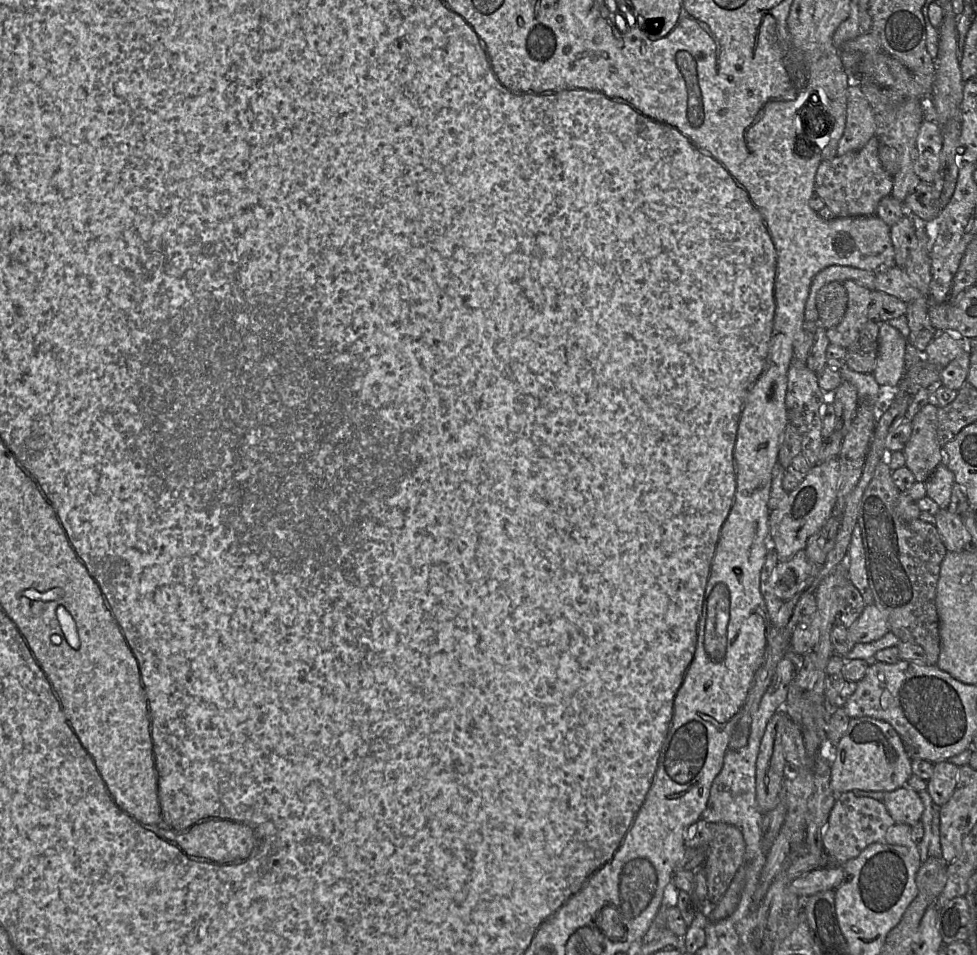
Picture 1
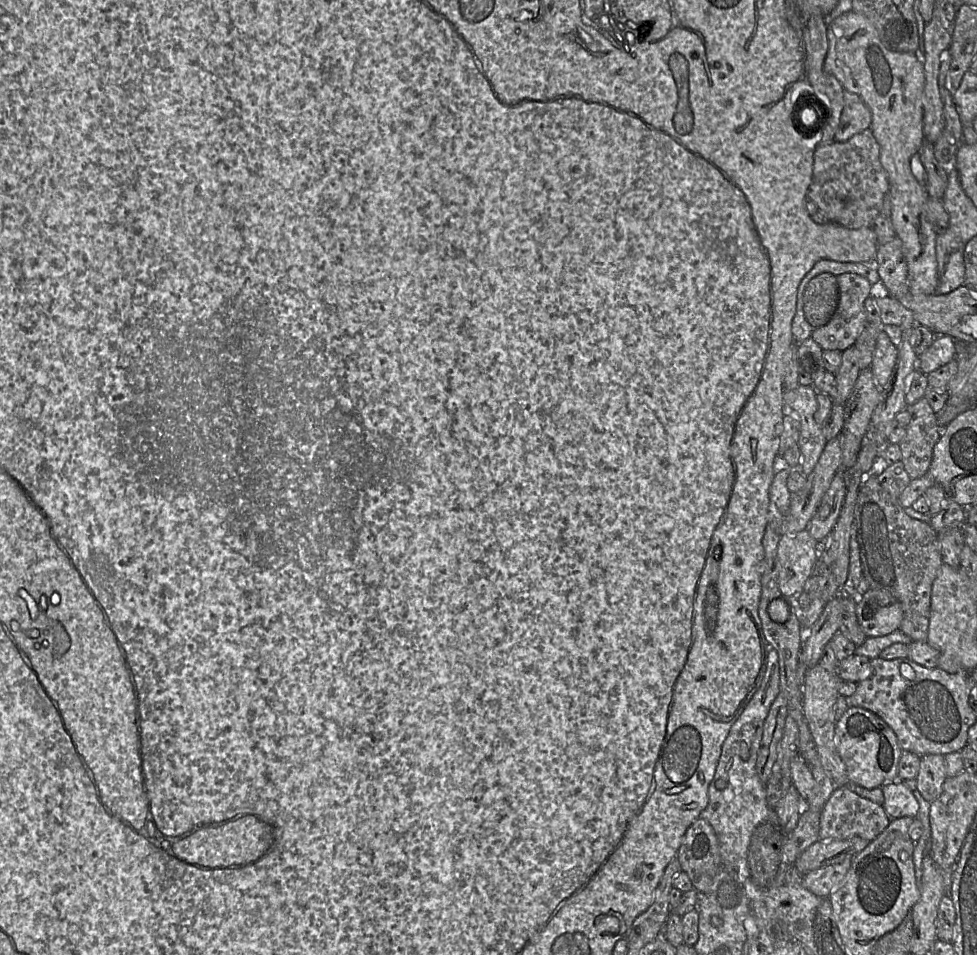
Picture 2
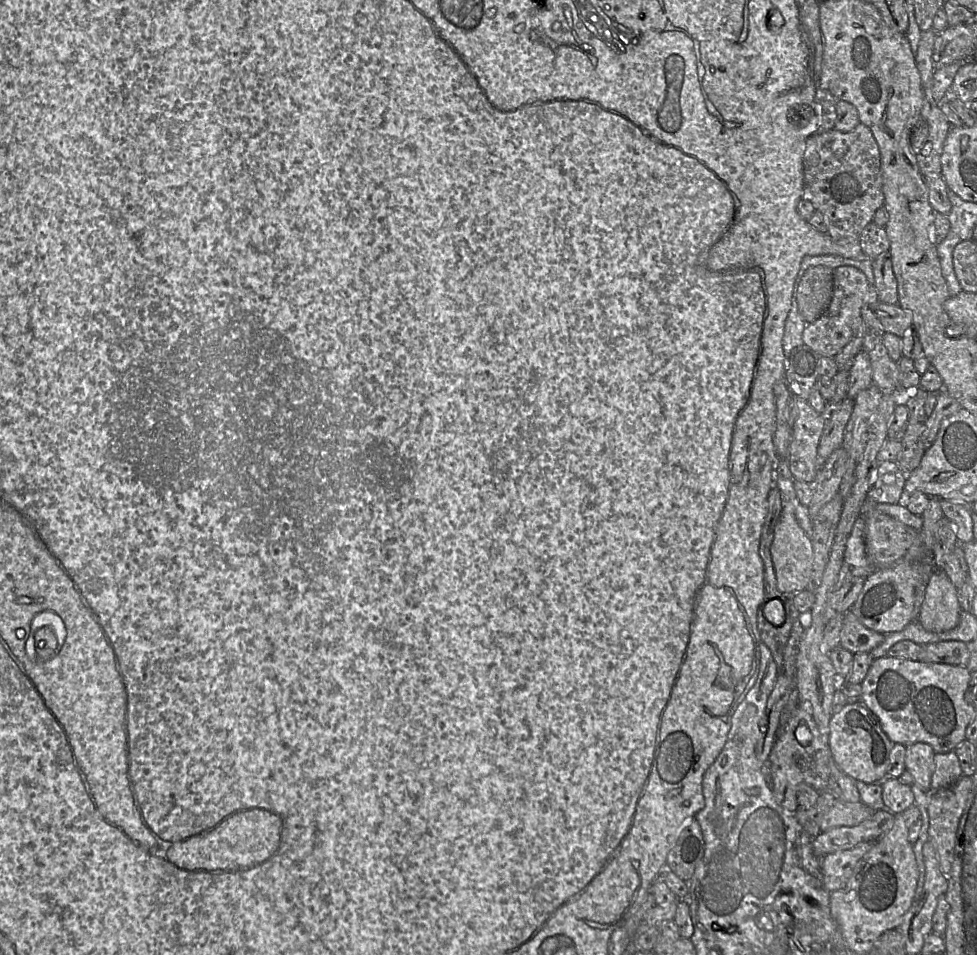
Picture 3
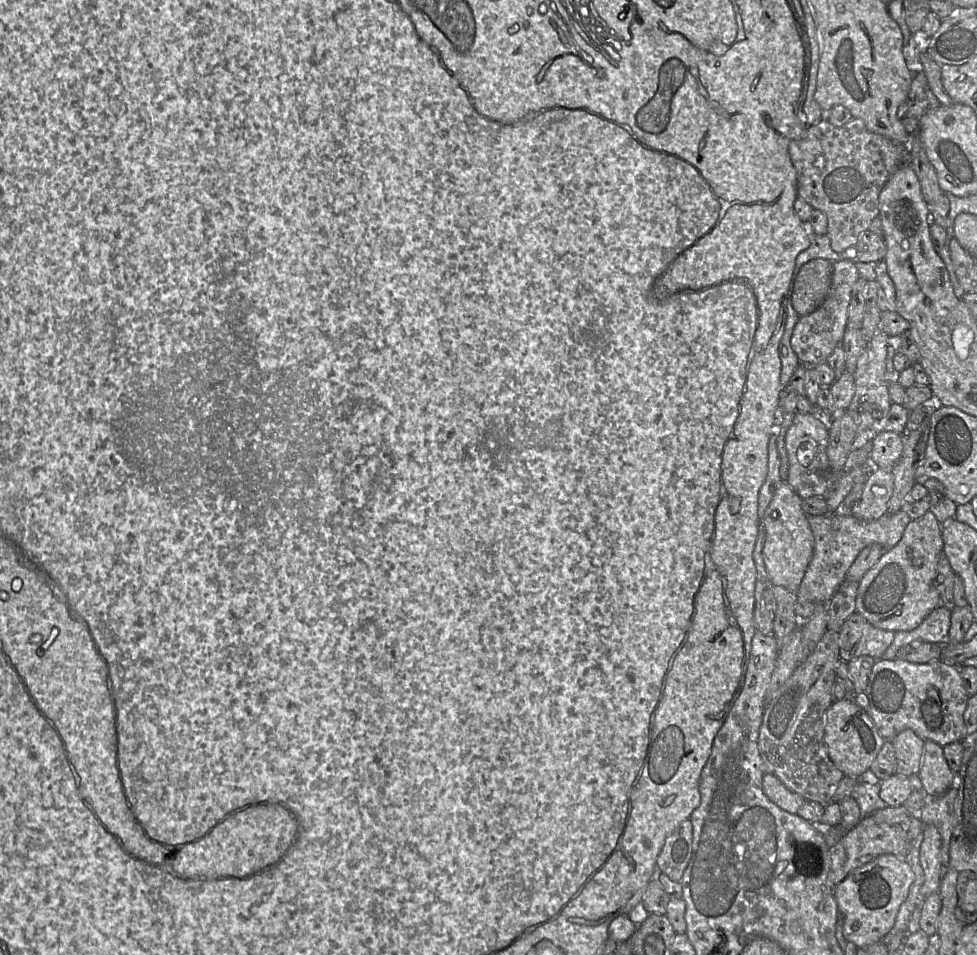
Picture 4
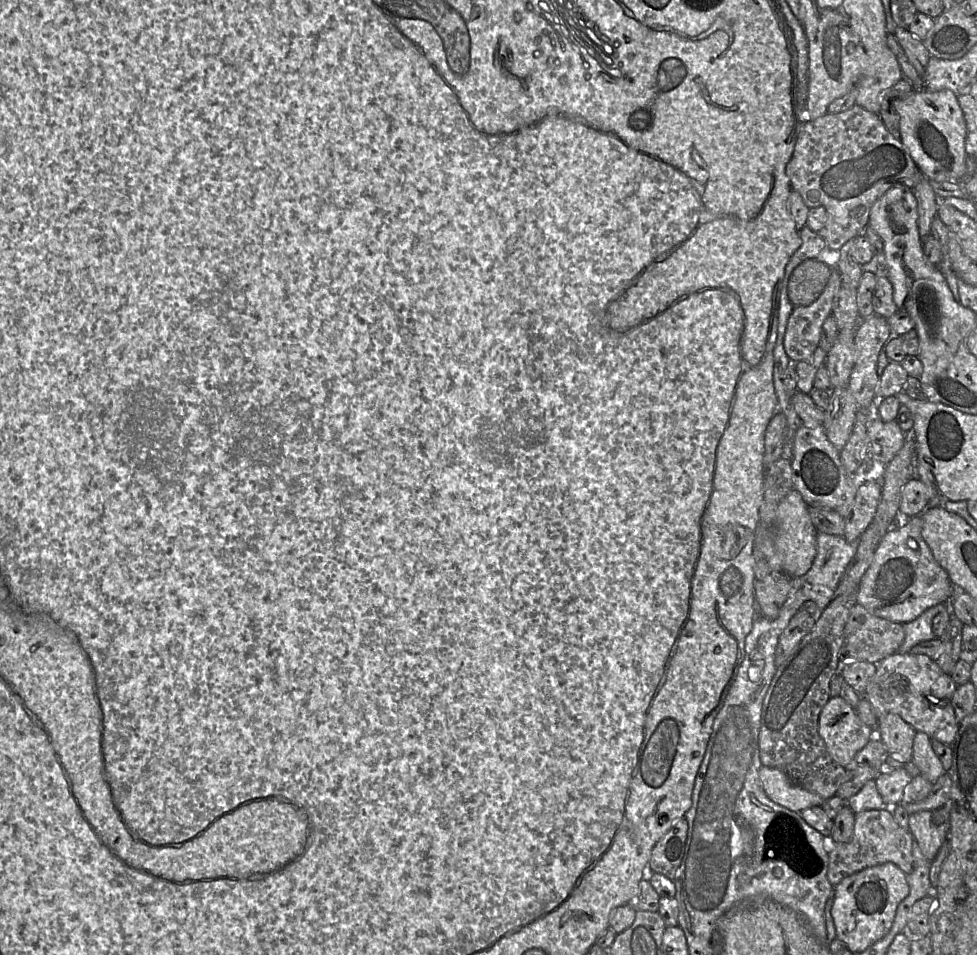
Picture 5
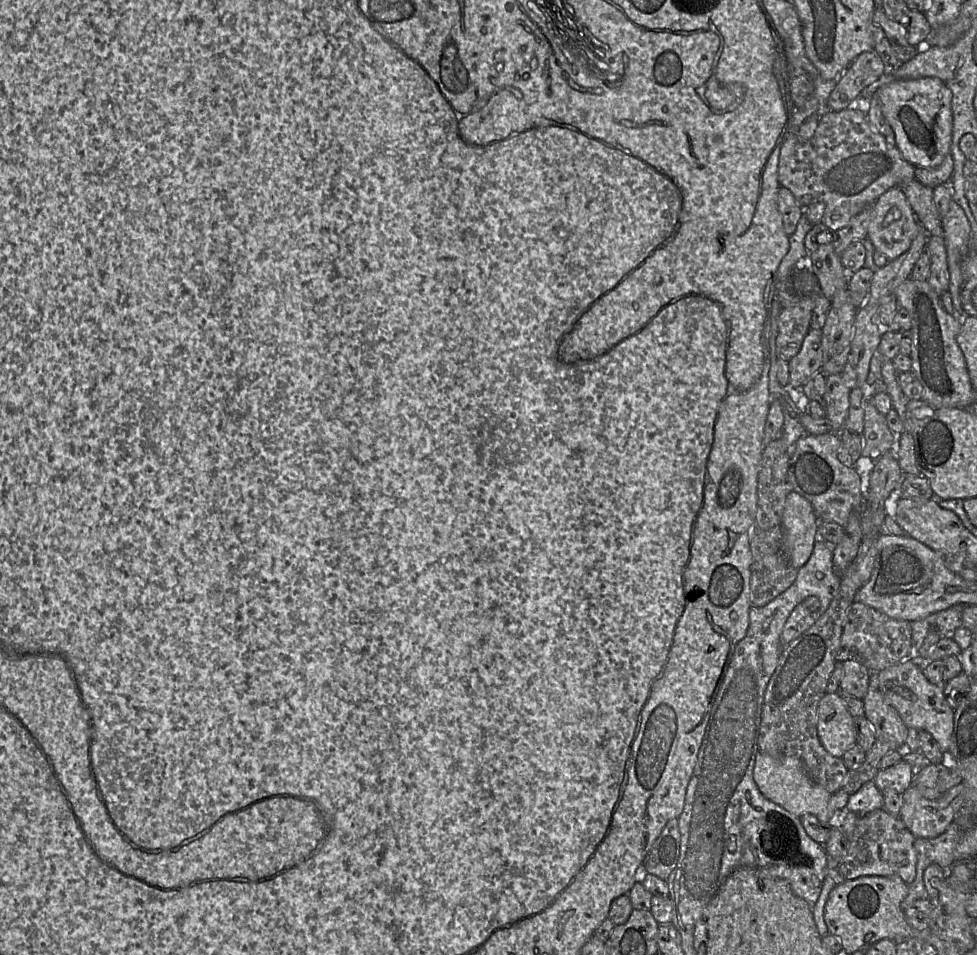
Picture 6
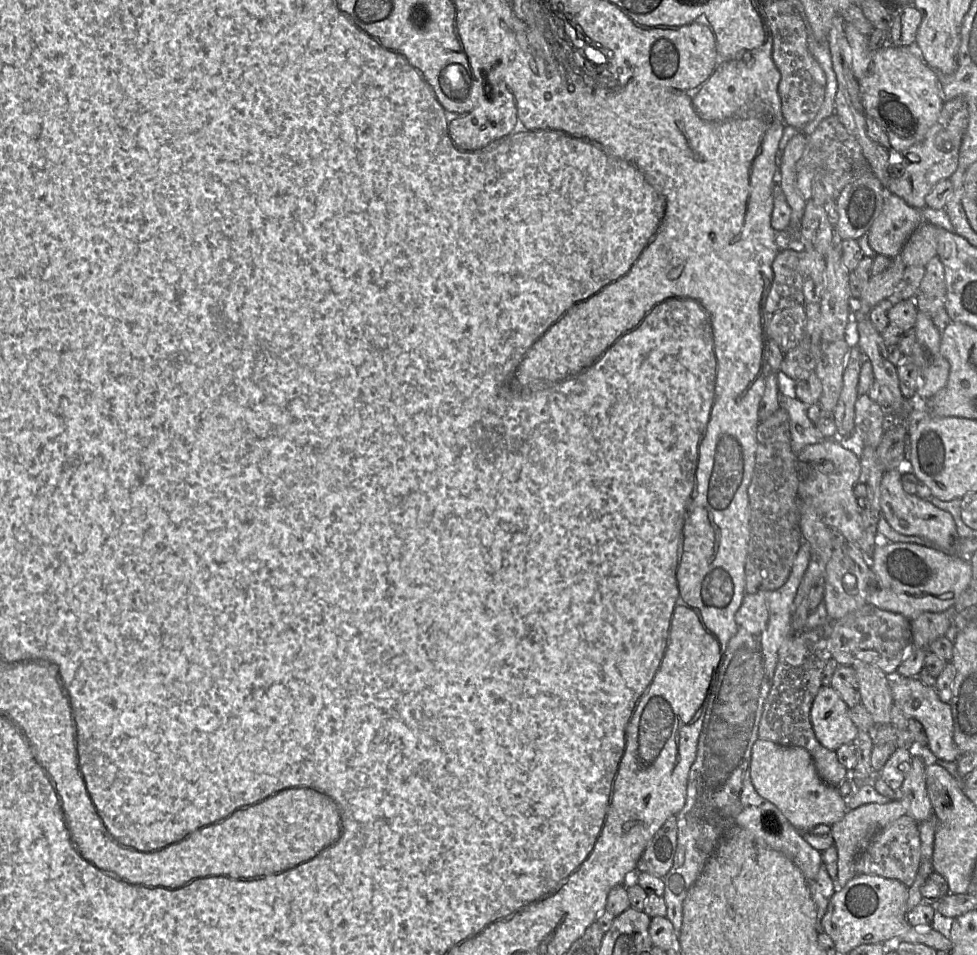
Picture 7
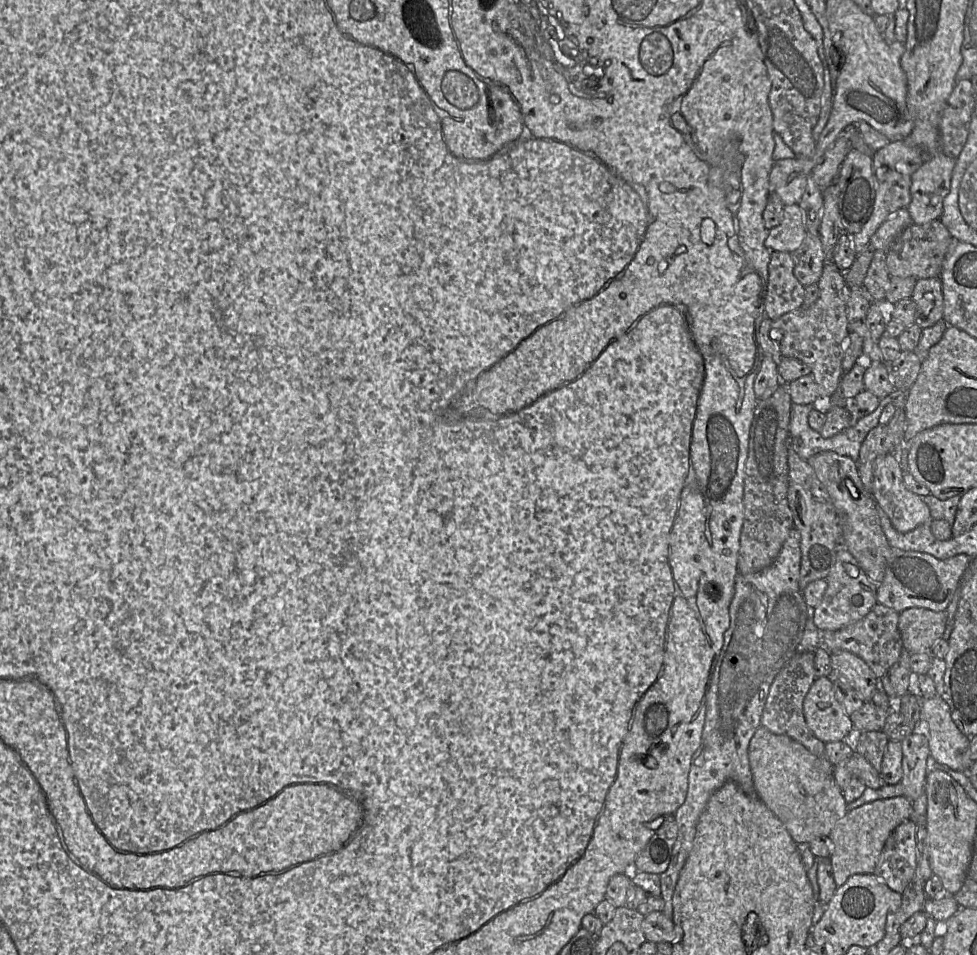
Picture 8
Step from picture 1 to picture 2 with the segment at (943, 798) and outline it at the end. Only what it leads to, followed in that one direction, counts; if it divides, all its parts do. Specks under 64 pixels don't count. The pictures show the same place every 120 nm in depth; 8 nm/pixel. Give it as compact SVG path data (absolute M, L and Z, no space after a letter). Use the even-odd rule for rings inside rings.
M928 754L920 756L920 768L916 776L917 789L925 800L933 802L942 792L947 779L944 756Z

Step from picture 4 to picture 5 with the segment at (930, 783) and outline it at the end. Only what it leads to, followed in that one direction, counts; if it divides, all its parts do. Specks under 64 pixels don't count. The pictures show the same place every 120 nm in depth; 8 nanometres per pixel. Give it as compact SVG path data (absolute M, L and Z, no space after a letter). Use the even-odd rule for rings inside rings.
M917 731L915 734L913 762L919 768L921 775L932 783L947 772L932 748L931 738L924 732Z

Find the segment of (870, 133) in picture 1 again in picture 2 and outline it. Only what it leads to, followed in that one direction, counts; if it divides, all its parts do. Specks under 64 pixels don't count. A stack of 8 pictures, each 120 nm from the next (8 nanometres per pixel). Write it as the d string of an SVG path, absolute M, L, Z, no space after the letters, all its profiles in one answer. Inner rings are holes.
M844 90L843 97L844 107L834 137L837 142L848 141L854 135L869 129L872 120L871 110L859 95Z

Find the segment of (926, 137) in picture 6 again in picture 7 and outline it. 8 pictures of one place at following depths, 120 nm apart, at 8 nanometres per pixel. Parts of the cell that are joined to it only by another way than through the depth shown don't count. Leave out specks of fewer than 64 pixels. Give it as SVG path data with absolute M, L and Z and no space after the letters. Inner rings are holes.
M846 21L843 29L851 46L853 73L859 84L865 115L871 116L886 132L895 151L906 151L924 139L943 107L943 90L937 72L921 59L916 43L909 47L888 44L871 51L869 37Z

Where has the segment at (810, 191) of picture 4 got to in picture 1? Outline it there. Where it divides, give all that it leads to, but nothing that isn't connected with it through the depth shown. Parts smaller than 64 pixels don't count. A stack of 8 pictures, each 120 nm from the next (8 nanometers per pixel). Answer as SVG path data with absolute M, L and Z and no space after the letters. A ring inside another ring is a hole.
M873 136L860 150L820 162L815 175L814 193L822 198L825 207L837 218L876 216L881 200L891 195L893 176L883 168L879 160L879 144L877 137Z

